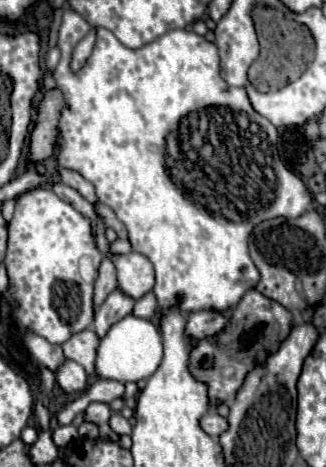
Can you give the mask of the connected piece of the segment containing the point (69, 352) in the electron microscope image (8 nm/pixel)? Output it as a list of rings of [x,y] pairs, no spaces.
[[[89,327],[77,335],[73,335],[67,343],[63,343],[63,351],[65,357],[79,363],[89,377],[93,377],[95,373],[95,357],[97,357],[97,347],[99,347],[99,337],[97,333]]]

